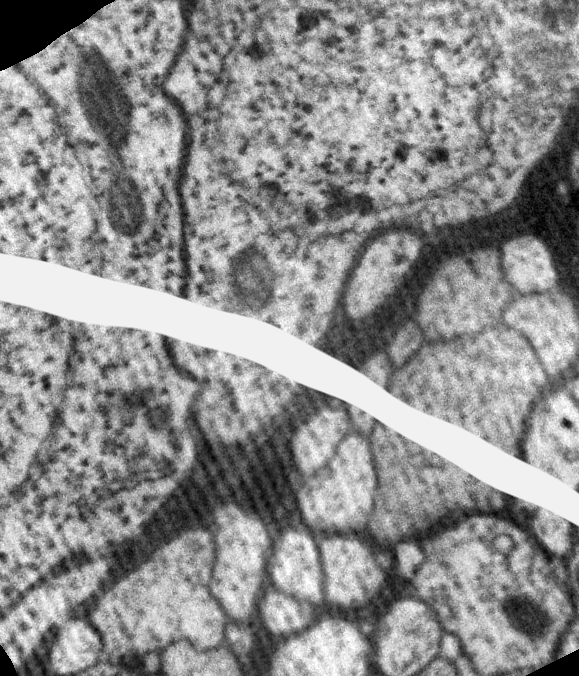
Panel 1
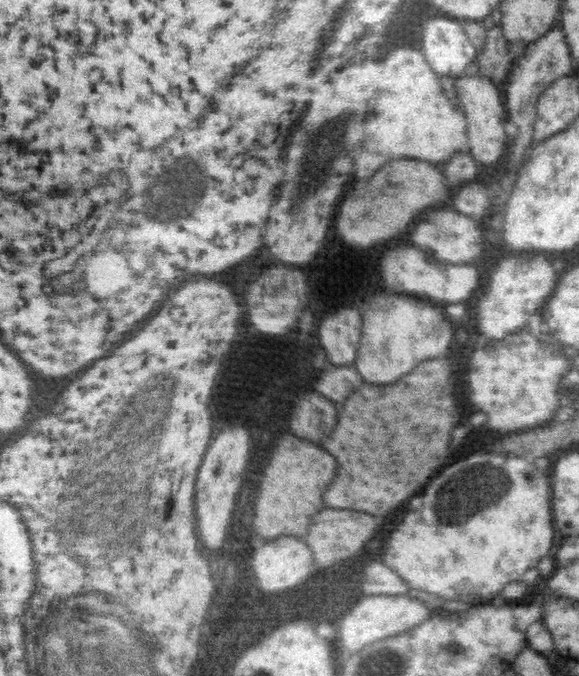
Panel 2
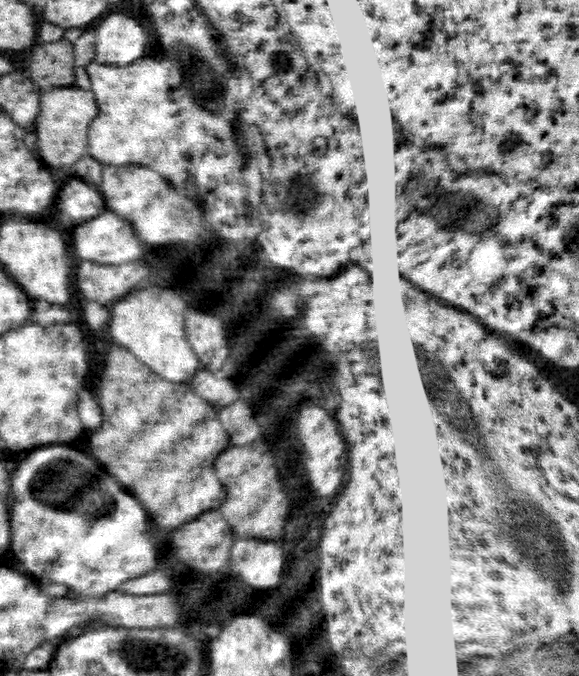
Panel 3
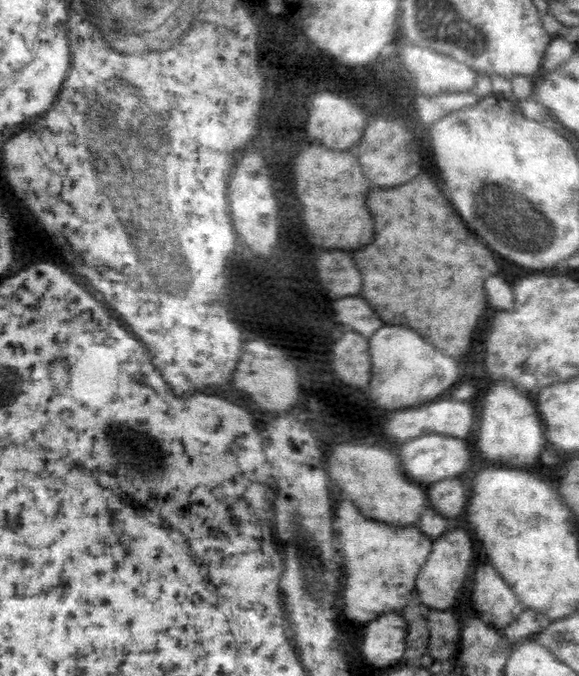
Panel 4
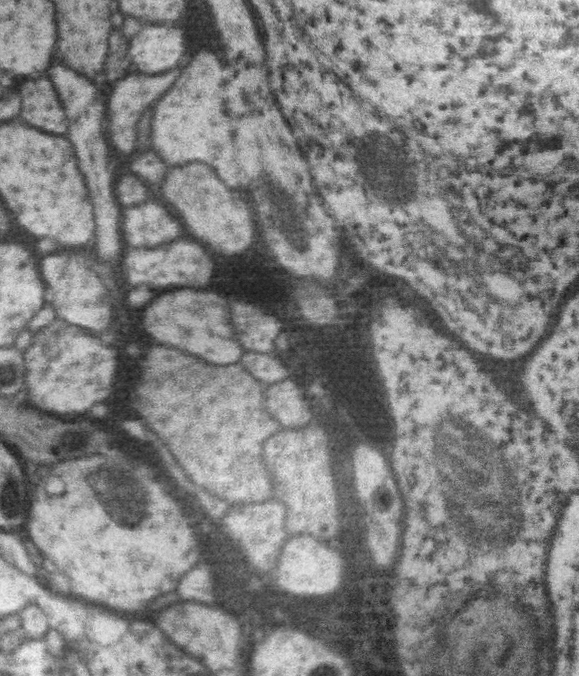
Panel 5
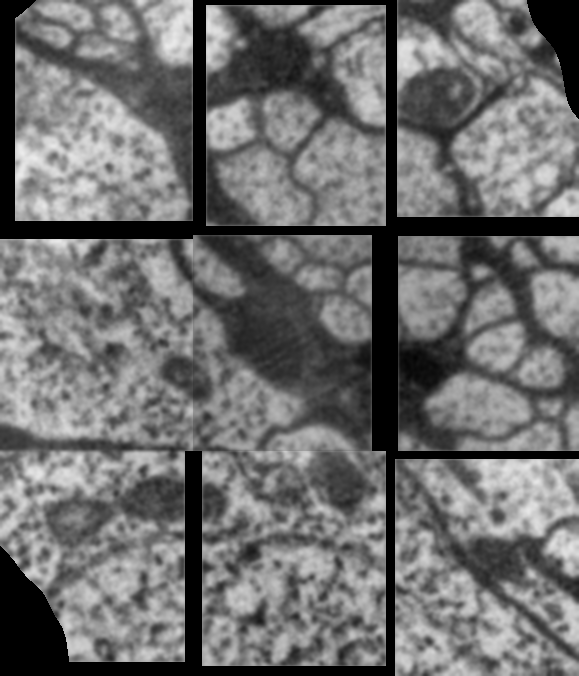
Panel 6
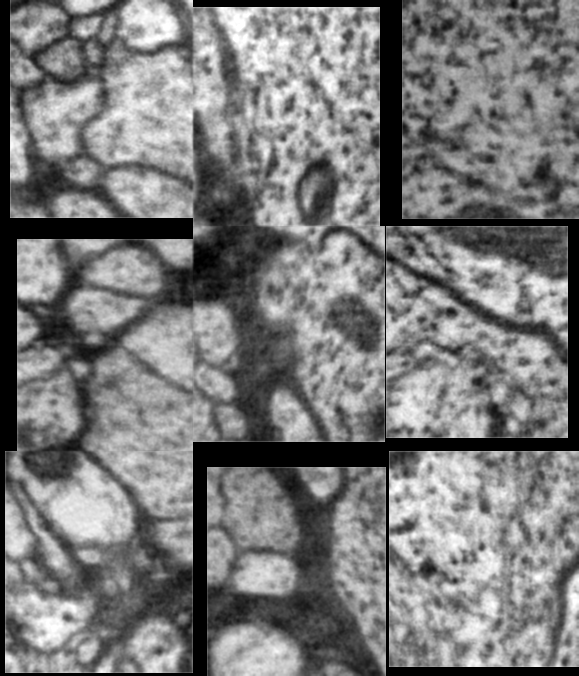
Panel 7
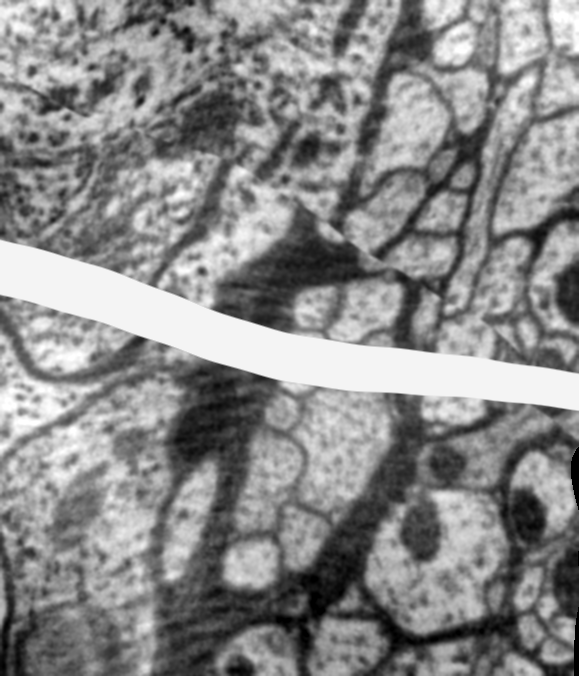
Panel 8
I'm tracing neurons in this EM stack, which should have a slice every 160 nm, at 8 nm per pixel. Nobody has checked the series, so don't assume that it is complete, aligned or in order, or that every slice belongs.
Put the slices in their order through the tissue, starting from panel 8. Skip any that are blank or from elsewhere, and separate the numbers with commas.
8, 5, 2, 4, 3, 6, 7, 1

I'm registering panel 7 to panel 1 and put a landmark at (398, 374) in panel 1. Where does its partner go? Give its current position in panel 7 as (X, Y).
(198, 405)

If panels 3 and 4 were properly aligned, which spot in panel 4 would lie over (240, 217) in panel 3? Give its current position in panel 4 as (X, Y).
(298, 465)

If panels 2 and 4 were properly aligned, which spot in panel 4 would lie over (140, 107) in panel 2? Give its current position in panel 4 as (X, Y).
(116, 555)

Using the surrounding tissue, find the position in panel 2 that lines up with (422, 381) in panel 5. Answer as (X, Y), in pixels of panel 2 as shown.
(166, 377)

